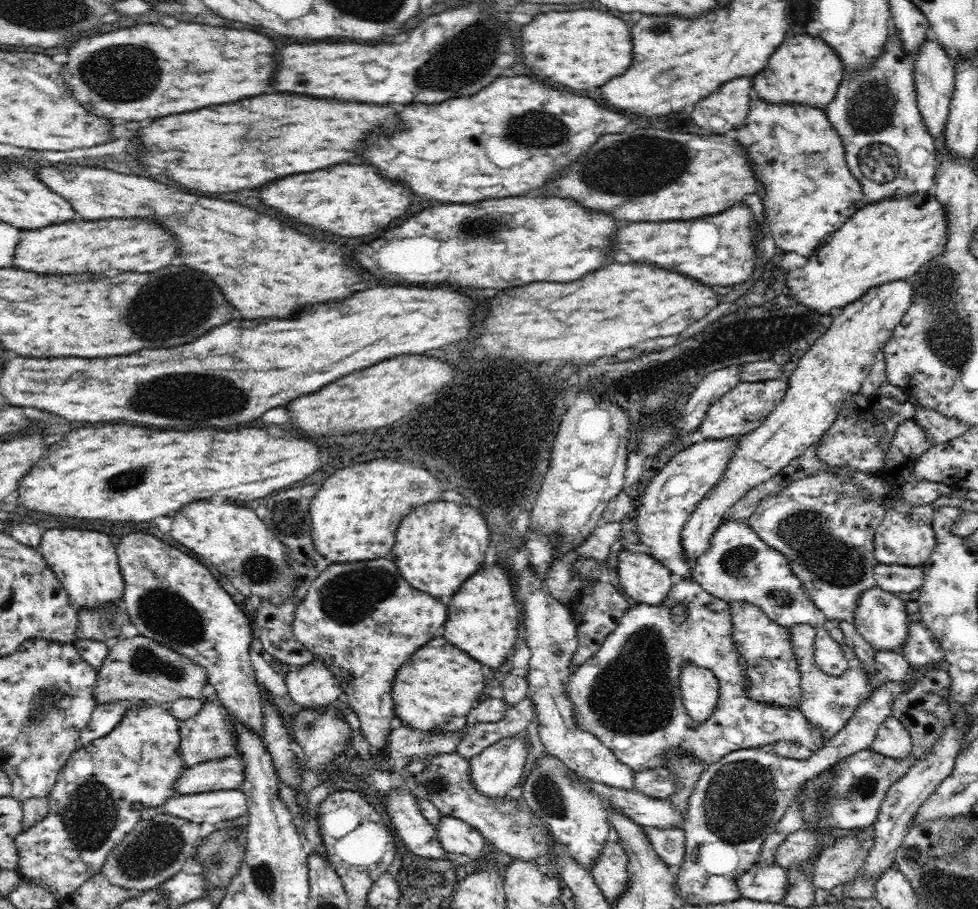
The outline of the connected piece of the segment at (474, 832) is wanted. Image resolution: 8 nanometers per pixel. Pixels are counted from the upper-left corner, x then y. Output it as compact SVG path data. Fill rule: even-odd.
M442 815L436 829L445 858L452 860L456 866L464 866L468 862L472 862L472 860L481 862L491 850L487 840L479 833L479 830L459 818Z

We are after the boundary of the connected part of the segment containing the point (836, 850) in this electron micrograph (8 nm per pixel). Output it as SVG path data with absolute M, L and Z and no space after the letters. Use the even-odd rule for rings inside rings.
M873 826L858 829L858 834L839 837L832 846L822 849L813 862L814 888L832 890L852 880L869 855L873 845Z

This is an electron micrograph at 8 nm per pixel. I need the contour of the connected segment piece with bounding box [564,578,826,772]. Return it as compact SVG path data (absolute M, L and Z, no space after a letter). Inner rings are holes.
M693 578L682 579L672 585L671 591L660 604L638 603L634 607L630 606L622 615L616 630L604 639L596 655L575 668L564 689L574 706L576 723L584 731L595 734L621 763L627 764L635 772L662 766L670 751L680 749L707 766L740 748L768 747L778 740L801 744L814 755L826 745L820 729L810 724L799 708L781 708L776 703L758 702L748 695L745 657L737 652L732 641L730 603L706 592ZM678 605L684 605L686 609L686 620L680 625L674 624L672 611ZM690 664L707 668L719 683L715 712L698 725L686 713L681 699L680 674L684 666Z

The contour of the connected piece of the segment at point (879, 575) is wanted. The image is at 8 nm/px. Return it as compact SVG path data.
M878 563L874 567L876 585L899 595L910 594L912 590L919 592L924 580L924 571L920 566Z

